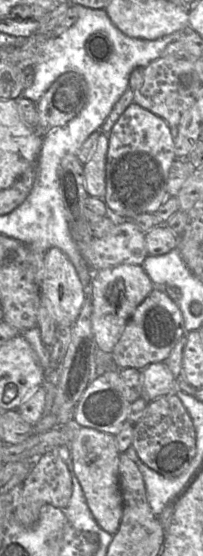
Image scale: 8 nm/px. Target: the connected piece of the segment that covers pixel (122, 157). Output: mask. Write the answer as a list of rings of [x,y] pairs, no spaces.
[[[131,103],[109,134],[104,196],[107,216],[122,219],[155,213],[171,197],[167,192],[167,180],[170,167],[176,159],[170,126],[159,116]]]

